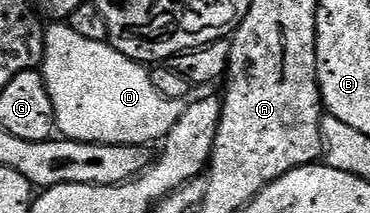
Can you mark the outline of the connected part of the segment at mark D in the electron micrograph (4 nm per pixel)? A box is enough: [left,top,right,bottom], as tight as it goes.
[43,21,186,145]

